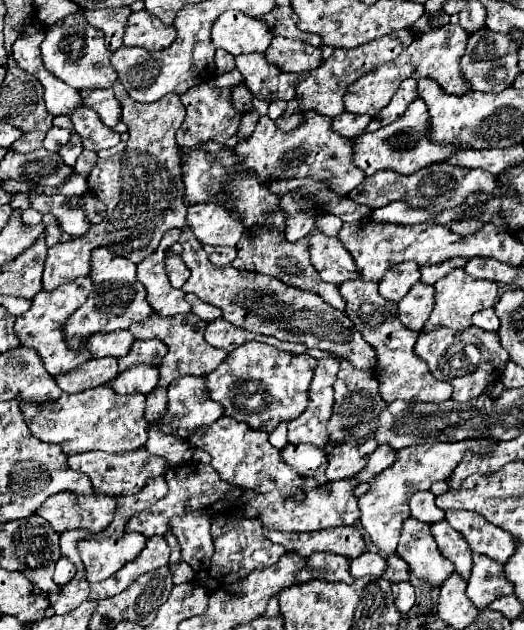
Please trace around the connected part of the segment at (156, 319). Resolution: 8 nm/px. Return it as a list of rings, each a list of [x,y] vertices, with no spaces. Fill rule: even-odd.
[[[182,313],[182,315],[174,315],[174,317],[160,317],[160,315],[152,315],[140,323],[132,323],[130,325],[130,333],[134,335],[134,339],[160,339],[168,345],[168,355],[164,357],[160,369],[160,381],[156,385],[156,389],[152,393],[146,395],[146,419],[162,419],[162,415],[166,413],[166,387],[172,379],[176,379],[178,375],[208,375],[210,371],[214,371],[224,359],[226,359],[226,351],[210,347],[204,339],[204,331],[206,331],[206,323],[202,319],[198,319],[198,315],[194,313]]]

